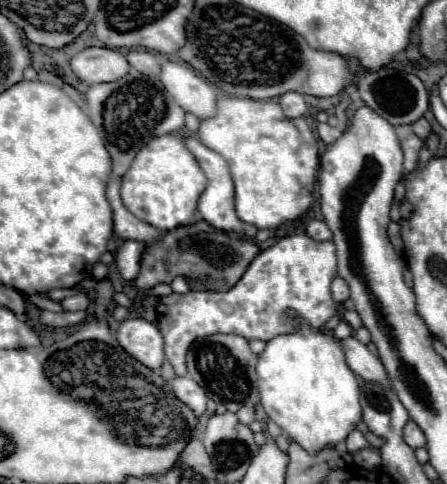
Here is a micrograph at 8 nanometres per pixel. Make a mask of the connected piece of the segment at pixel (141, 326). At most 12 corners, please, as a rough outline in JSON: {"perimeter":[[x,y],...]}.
{"perimeter":[[138,316],[118,328],[118,344],[138,362],[164,364],[160,330]]}

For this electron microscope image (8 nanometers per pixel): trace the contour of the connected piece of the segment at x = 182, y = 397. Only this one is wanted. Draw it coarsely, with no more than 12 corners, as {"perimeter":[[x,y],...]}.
{"perimeter":[[176,376],[172,390],[196,418],[206,412],[206,392],[188,376]]}

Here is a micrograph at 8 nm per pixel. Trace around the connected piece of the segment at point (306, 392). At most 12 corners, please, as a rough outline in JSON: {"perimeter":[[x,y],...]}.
{"perimeter":[[296,330],[258,356],[260,404],[318,452],[362,418],[340,340]]}

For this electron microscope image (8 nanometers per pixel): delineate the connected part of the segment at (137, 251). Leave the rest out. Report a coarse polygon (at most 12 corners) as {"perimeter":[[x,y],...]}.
{"perimeter":[[124,240],[116,252],[116,266],[124,280],[140,270],[146,242]]}

